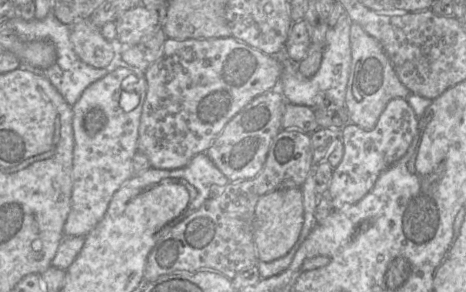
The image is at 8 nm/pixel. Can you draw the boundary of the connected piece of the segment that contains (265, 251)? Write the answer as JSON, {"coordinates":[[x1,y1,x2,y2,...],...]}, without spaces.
{"coordinates":[[300,188,279,189,263,195,257,202,254,242,258,259,271,262,285,256,297,242,304,222,303,194]]}

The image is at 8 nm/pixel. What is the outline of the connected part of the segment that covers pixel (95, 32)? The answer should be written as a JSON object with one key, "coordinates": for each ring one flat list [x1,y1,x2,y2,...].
{"coordinates":[[89,19,78,21,70,27,70,40,78,57,92,67,106,68,114,57,112,43,103,37,101,29,95,27]]}

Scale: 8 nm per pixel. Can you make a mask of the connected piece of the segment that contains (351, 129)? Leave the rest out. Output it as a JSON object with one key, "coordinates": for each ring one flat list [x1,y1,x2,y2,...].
{"coordinates":[[404,98,390,100,381,113,372,130,364,130,354,123,348,123,341,129,344,154,340,164,334,168,327,196,334,210,354,205,362,200,374,187,380,175,399,161,407,152,418,130,418,117]]}

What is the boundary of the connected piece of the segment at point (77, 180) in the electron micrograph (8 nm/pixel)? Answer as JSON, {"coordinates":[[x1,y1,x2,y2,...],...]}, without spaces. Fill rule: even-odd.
{"coordinates":[[119,67,88,86,73,109,73,167,71,210,64,225,65,236,84,236,90,233,104,217,115,194,132,176,133,157,137,153,139,126,147,93,144,72,136,68],[124,79,129,79,131,87,122,89]]}

